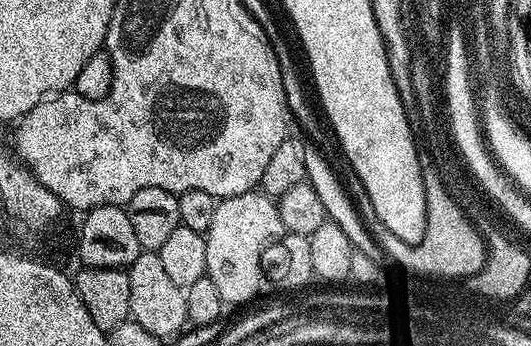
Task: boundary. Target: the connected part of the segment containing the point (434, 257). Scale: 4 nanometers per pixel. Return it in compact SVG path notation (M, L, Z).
M430 164L421 171L425 189L425 235L412 247L408 263L417 270L436 271L442 274L467 274L485 264L486 247L482 231L473 227L462 205L452 198L445 187L442 171Z

